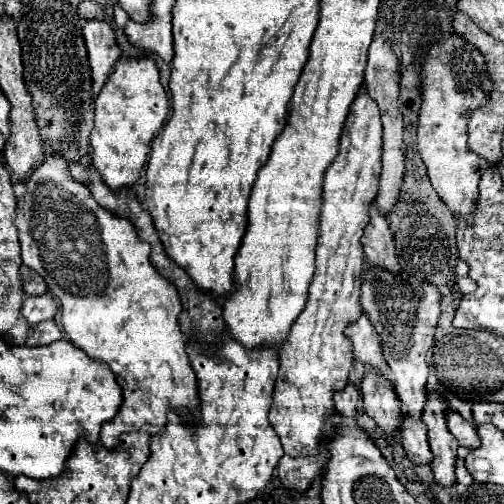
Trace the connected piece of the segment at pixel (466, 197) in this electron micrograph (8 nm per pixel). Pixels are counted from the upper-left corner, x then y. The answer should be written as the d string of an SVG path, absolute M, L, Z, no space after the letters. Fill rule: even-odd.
M452 35L450 39L444 39L436 45L432 45L424 55L422 61L422 109L420 109L420 119L418 119L418 153L426 165L432 189L442 197L442 201L448 205L452 215L460 221L470 221L474 219L476 213L476 201L478 201L478 181L482 173L488 169L488 163L484 157L476 157L474 153L468 151L468 135L466 135L466 123L470 119L470 113L478 109L486 97L490 95L492 83L486 73L486 61L482 53L478 53L476 47L472 47L468 41L464 41L460 35Z

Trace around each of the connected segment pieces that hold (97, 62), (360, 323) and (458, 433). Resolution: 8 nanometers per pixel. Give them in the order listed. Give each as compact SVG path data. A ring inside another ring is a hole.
M98 19L86 21L84 39L92 67L92 81L94 81L92 95L96 95L106 83L106 77L112 73L114 63L120 59L120 49L116 43L114 29L106 21L98 21Z
M362 313L360 319L352 325L346 327L344 335L352 341L352 347L354 347L354 359L364 363L364 365L370 365L378 371L384 371L386 369L386 361L384 361L384 355L382 355L382 347L380 347L380 339L378 335L374 333L374 327L370 325L368 317Z
M450 413L448 415L448 427L450 427L450 433L460 441L462 447L466 449L476 449L480 445L480 437L478 437L478 431L468 423L464 421L458 413Z

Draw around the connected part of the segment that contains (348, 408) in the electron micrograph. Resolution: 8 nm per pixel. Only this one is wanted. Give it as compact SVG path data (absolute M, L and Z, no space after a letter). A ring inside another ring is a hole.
M346 385L340 393L334 393L334 405L336 413L342 417L352 417L356 419L356 403L358 403L358 389L356 385Z

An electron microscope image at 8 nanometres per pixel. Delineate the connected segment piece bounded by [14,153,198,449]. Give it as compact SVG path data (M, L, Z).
M48 153L44 161L20 181L14 225L20 237L24 265L44 277L50 293L56 295L62 305L62 325L70 343L92 359L110 365L118 385L122 387L124 401L118 413L102 425L102 445L106 449L114 449L122 433L136 429L162 433L166 413L170 409L182 415L198 415L198 385L184 351L178 323L182 311L178 291L152 267L150 245L146 245L146 241L138 241L134 225L98 205L88 187L70 177L66 161L54 153Z

